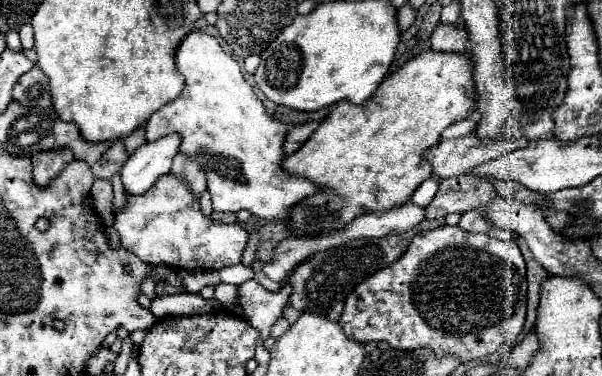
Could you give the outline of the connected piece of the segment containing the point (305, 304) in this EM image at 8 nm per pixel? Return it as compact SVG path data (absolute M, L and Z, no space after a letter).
M444 218L424 220L420 226L416 226L416 230L404 234L390 234L388 238L372 238L372 242L350 242L348 246L340 246L324 254L314 254L312 258L304 260L288 278L288 282L292 284L292 296L290 296L292 306L300 312L314 312L320 316L328 316L330 320L338 320L344 310L344 300L354 290L356 284L360 284L376 270L396 262L406 252L406 248L410 246L412 238L418 232L436 230L444 224L446 224Z

